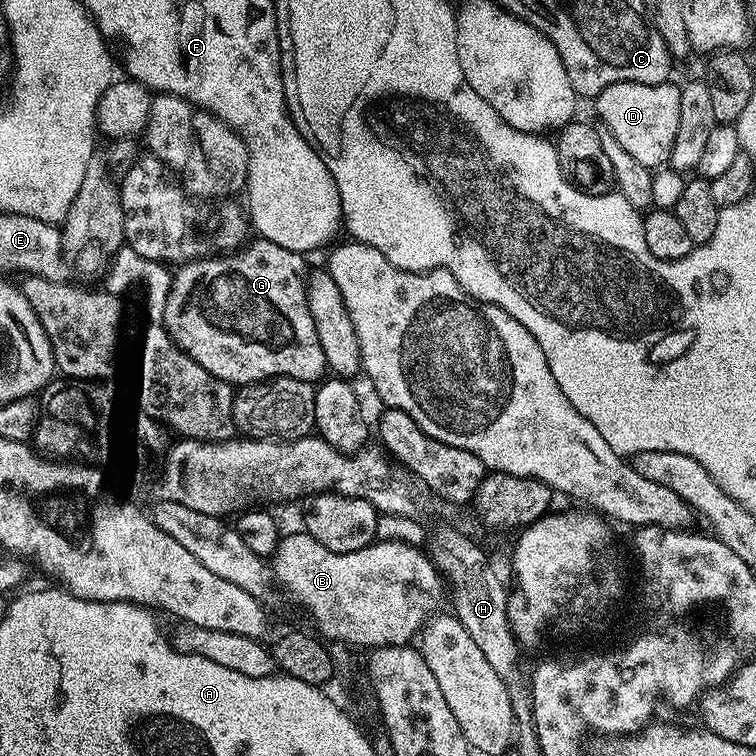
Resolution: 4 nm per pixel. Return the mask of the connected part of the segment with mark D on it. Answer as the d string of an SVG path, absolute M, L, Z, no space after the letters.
M618 82L614 86L606 86L606 90L595 97L594 104L600 115L599 123L610 130L626 154L630 154L642 166L656 170L668 164L670 150L674 146L674 134L678 134L679 101L680 88L672 85L672 82Z

